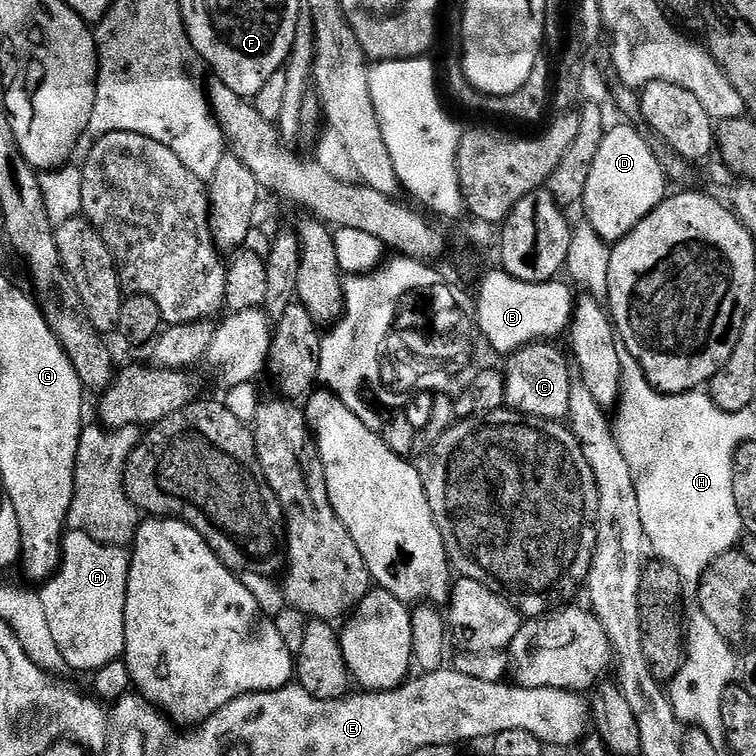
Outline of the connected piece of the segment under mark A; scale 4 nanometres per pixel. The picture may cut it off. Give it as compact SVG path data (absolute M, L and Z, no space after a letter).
M65 531L60 546L60 566L56 574L43 581L39 589L42 607L46 610L46 623L62 650L62 658L69 669L95 674L102 666L121 659L126 642L126 590L130 574L130 556L125 549L103 544L85 532Z

